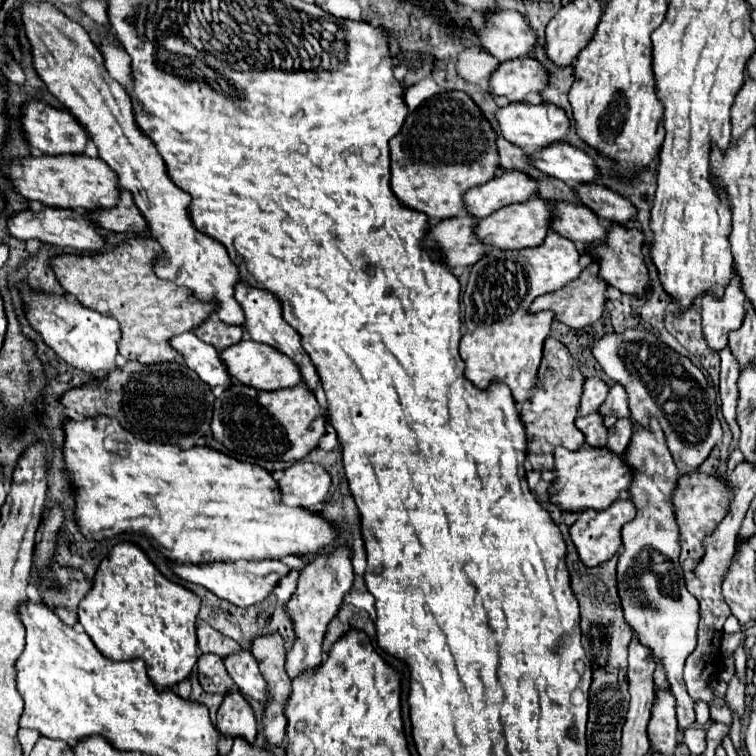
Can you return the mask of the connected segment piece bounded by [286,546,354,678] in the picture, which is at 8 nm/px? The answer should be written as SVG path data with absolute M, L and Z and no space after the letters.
M340 546L328 554L320 554L300 570L298 588L290 598L290 602L286 604L286 610L290 612L296 628L296 642L290 648L288 660L286 660L286 672L292 678L312 672L322 664L322 638L324 638L326 626L336 616L344 600L344 594L352 588L352 582L354 582L352 554L346 546Z

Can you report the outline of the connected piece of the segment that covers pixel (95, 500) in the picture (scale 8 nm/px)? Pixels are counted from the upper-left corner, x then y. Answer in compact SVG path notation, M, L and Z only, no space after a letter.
M94 416L84 420L68 418L62 426L64 426L62 446L64 466L76 496L74 520L84 538L106 540L130 532L148 536L152 546L160 550L168 560L172 560L170 568L178 578L192 584L200 584L218 598L224 598L236 606L246 608L258 604L274 590L278 580L290 572L290 568L280 560L264 558L282 558L288 554L316 554L336 540L334 528L318 514L312 514L304 508L288 508L278 504L276 482L272 480L270 472L266 472L258 464L238 462L208 446L180 450L174 444L144 442L132 436L128 430L124 430L118 424L118 420L106 416Z

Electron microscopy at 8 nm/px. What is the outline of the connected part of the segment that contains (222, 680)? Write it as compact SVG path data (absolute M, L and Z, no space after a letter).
M202 654L198 658L198 680L202 688L212 694L226 694L234 686L232 678L228 676L222 664L222 658L210 656L210 654Z

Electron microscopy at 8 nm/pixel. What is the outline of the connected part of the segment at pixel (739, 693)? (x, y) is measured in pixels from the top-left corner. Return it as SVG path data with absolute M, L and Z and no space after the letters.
M732 676L732 680L728 682L728 690L726 690L726 702L730 706L732 712L736 712L738 716L744 714L744 684L740 682L738 676Z

